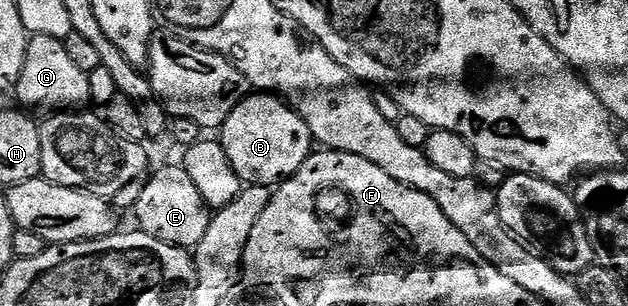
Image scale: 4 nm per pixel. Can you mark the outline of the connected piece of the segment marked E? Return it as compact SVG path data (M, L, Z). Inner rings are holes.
M181 164L165 166L151 174L139 196L139 204L135 207L137 222L141 225L138 226L140 233L155 236L155 240L163 240L167 244L196 248L199 240L203 240L207 233L211 211L203 196L199 196L191 176L187 176Z

